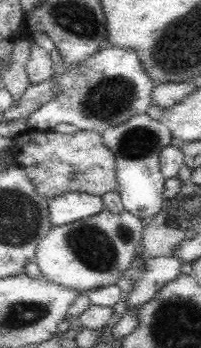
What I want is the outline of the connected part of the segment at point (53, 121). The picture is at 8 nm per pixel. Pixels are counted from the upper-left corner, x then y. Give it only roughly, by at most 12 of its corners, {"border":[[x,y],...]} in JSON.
{"border":[[50,36],[57,90],[29,131],[66,123],[99,135],[150,107],[156,83],[136,52],[108,46],[66,68]]}

